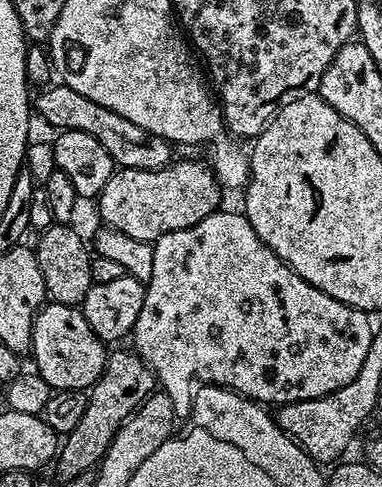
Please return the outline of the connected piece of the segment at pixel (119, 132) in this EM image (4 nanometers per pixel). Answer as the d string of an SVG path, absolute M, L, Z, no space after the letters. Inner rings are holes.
M59 82L54 86L47 86L42 89L39 97L34 97L33 108L47 124L52 124L59 132L69 130L81 130L85 134L93 134L105 150L114 158L119 168L136 168L137 170L149 170L155 172L158 168L166 168L172 163L172 145L166 140L162 140L157 134L137 126L137 122L129 122L129 118L121 118L113 110L105 106L97 106L93 98L85 98L82 90L71 88L68 84Z

